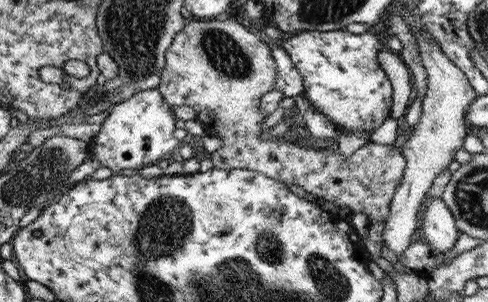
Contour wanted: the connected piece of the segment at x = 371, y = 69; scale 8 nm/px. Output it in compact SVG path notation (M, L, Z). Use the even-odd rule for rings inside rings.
M345 28L327 32L313 30L289 39L282 39L280 44L291 57L295 68L298 68L303 79L304 95L310 100L312 106L322 112L337 128L353 132L364 130L370 134L375 128L379 128L385 122L385 118L389 116L389 112L392 112L391 92L395 92L395 90L391 88L388 73L379 63L381 51L385 51L386 47L382 46L373 34L369 32L354 34Z

